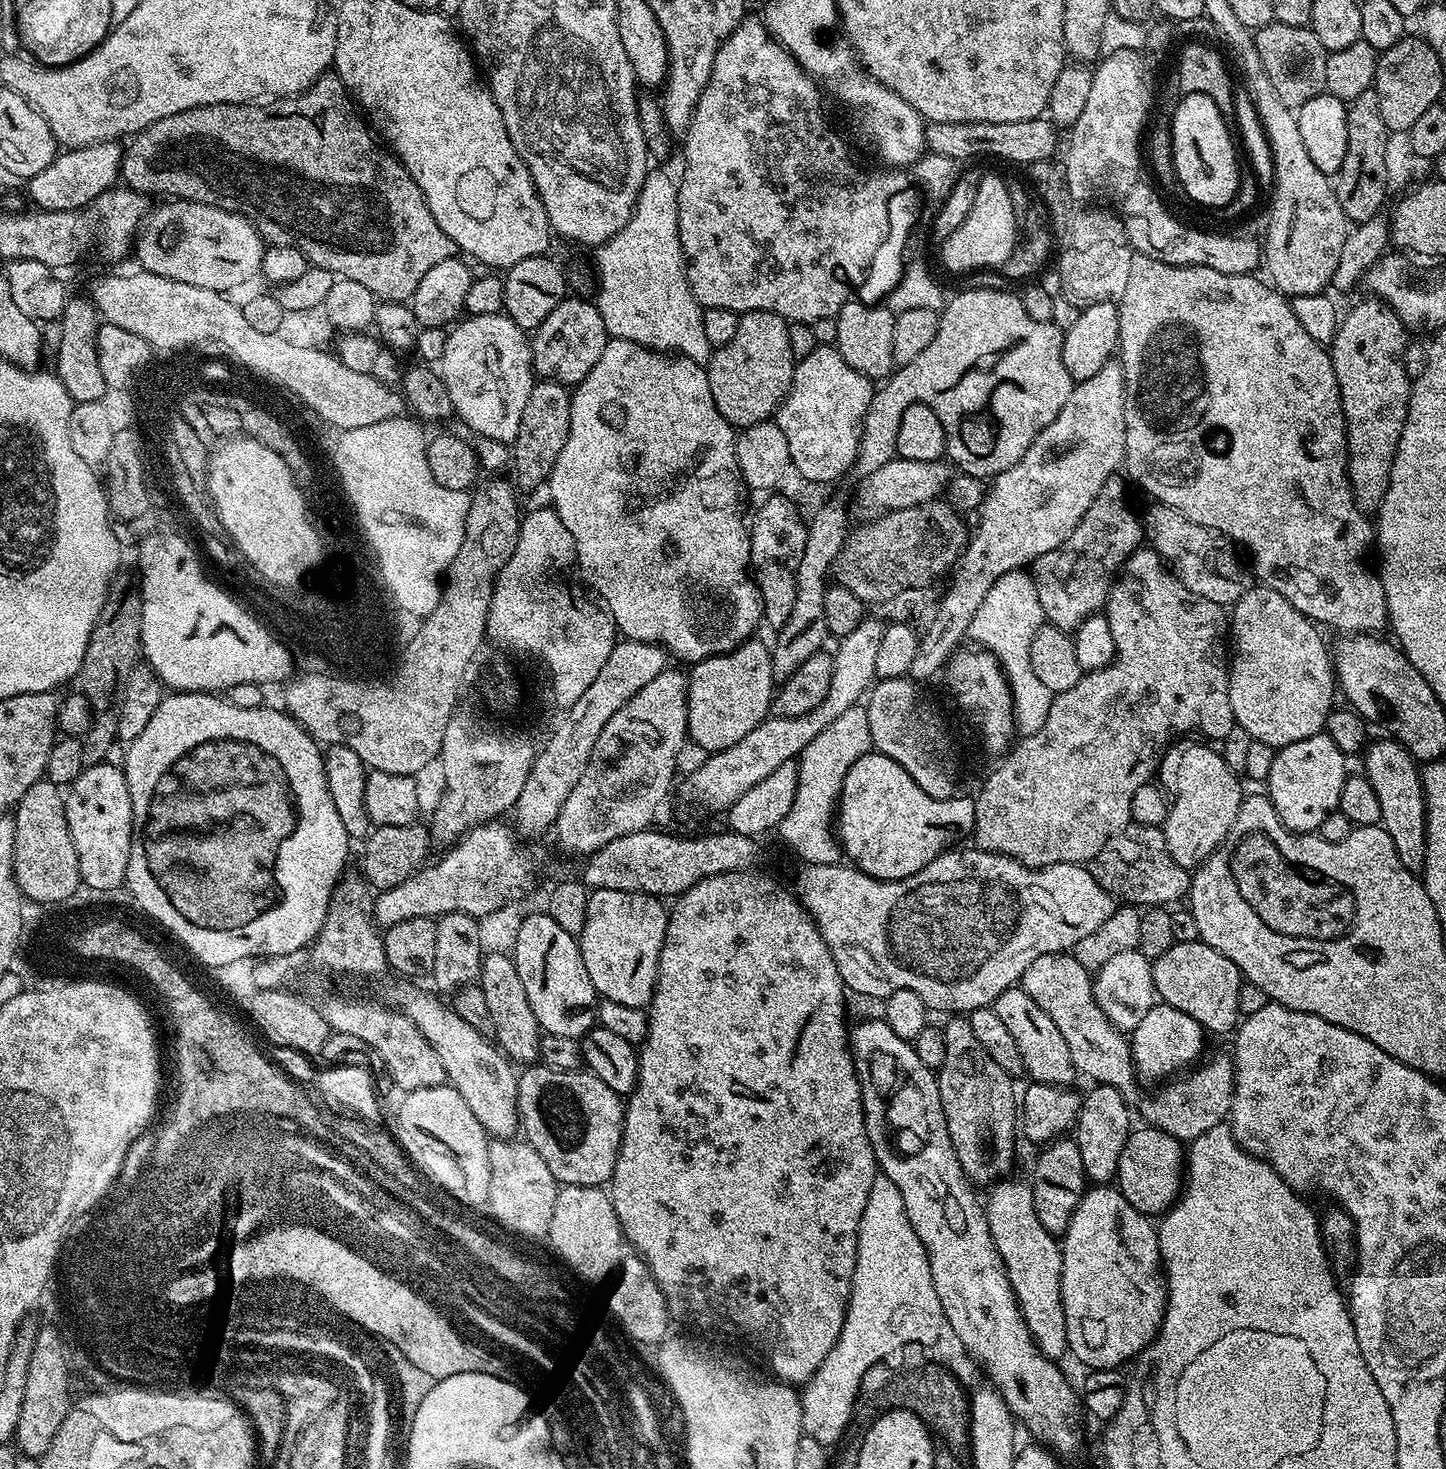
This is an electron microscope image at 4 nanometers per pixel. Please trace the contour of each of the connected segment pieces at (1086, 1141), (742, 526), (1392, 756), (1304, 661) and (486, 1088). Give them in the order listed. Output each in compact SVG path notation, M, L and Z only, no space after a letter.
M1096 1084L1088 1093L1083 1093L1074 1139L1078 1154L1082 1154L1084 1175L1093 1185L1108 1186L1116 1179L1118 1158L1122 1158L1122 1146L1126 1146L1126 1138L1133 1127L1132 1120L1128 1117L1128 1108L1129 1101L1124 1099L1117 1088L1109 1084Z
M609 339L606 350L602 350L602 358L594 365L594 370L582 378L580 384L571 389L570 402L570 434L566 438L566 446L562 446L562 454L548 475L546 489L552 495L551 507L555 508L558 518L570 530L572 541L576 547L575 563L580 563L580 572L588 579L588 584L604 599L603 607L612 618L621 637L658 644L661 648L672 652L680 660L695 662L711 656L721 656L723 652L733 652L745 640L753 635L756 627L761 627L764 615L764 604L760 601L760 591L756 588L755 579L750 575L750 535L746 516L740 513L740 488L742 481L738 462L736 461L737 429L722 418L722 414L714 406L714 398L710 394L710 382L705 365L699 360L679 354L661 354L650 348L643 348L638 342Z
M1391 738L1373 739L1363 753L1363 775L1367 776L1374 794L1378 794L1378 806L1382 806L1380 824L1390 834L1398 858L1406 870L1423 873L1426 862L1426 834L1424 833L1424 797L1420 787L1417 761Z
M1258 584L1251 588L1242 598L1238 598L1236 603L1230 608L1230 667L1228 669L1228 685L1230 686L1230 710L1234 724L1246 730L1246 733L1258 742L1266 742L1266 746L1277 750L1290 746L1294 742L1302 742L1302 738L1319 736L1324 732L1326 718L1333 710L1334 701L1338 696L1338 685L1334 671L1334 660L1330 655L1330 648L1324 645L1324 640L1320 637L1321 629L1317 627L1308 617L1302 615L1292 603L1278 590Z
M416 982L396 983L400 984L394 985L389 990L388 997L386 997L387 1003L406 1018L410 1018L410 1022L414 1022L414 1026L418 1026L418 1030L422 1030L422 1038L426 1038L426 1042L430 1042L430 1046L434 1046L438 1058L442 1061L442 1067L446 1069L448 1083L458 1090L458 1094L462 1094L462 1098L466 1098L466 1106L470 1106L470 1110L474 1110L474 1118L478 1118L478 1122L482 1122L482 1126L489 1137L515 1137L520 1128L520 1103L516 1089L518 1072L512 1061L500 1051L499 1047L485 1033L479 1032L469 1023L464 1022L452 1006L447 1003L444 1005L440 1001L443 999L435 991L429 990L427 992L426 989L419 988L416 985L419 983Z

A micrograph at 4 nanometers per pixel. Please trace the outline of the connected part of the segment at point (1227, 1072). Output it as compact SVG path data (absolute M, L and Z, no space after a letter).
M1231 1055L1210 1056L1195 1069L1197 1072L1193 1076L1181 1075L1164 1086L1169 1086L1169 1088L1162 1089L1153 1100L1142 1101L1140 1116L1144 1120L1141 1121L1145 1125L1170 1134L1175 1140L1181 1142L1197 1140L1199 1136L1206 1134L1206 1130L1210 1130L1210 1126L1225 1123L1226 1117L1232 1111L1234 1070L1236 1068L1232 1065Z

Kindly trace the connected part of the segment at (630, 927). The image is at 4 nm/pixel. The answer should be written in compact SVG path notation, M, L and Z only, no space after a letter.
M597 888L589 895L586 906L586 926L579 934L582 962L586 962L586 974L596 987L597 997L624 1006L647 1009L656 989L656 971L660 961L662 942L666 938L669 909L659 896L647 896L645 892L627 892Z

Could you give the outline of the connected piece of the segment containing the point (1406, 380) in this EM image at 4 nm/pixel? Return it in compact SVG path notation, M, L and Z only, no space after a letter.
M1375 298L1367 299L1362 301L1361 304L1354 305L1345 316L1343 313L1342 319L1336 325L1336 336L1332 339L1330 345L1334 374L1338 378L1338 386L1340 387L1340 408L1344 411L1344 426L1348 434L1348 482L1349 484L1358 484L1358 486L1362 486L1364 482L1370 480L1370 476L1374 476L1374 474L1368 474L1368 468L1380 468L1380 466L1384 468L1385 482L1390 482L1390 470L1392 469L1394 454L1396 453L1396 447L1402 434L1402 426L1406 422L1408 403L1410 402L1410 394L1412 393L1410 375L1408 376L1407 370L1404 369L1404 332L1406 333L1406 325L1394 314L1394 310L1382 303L1381 300Z

